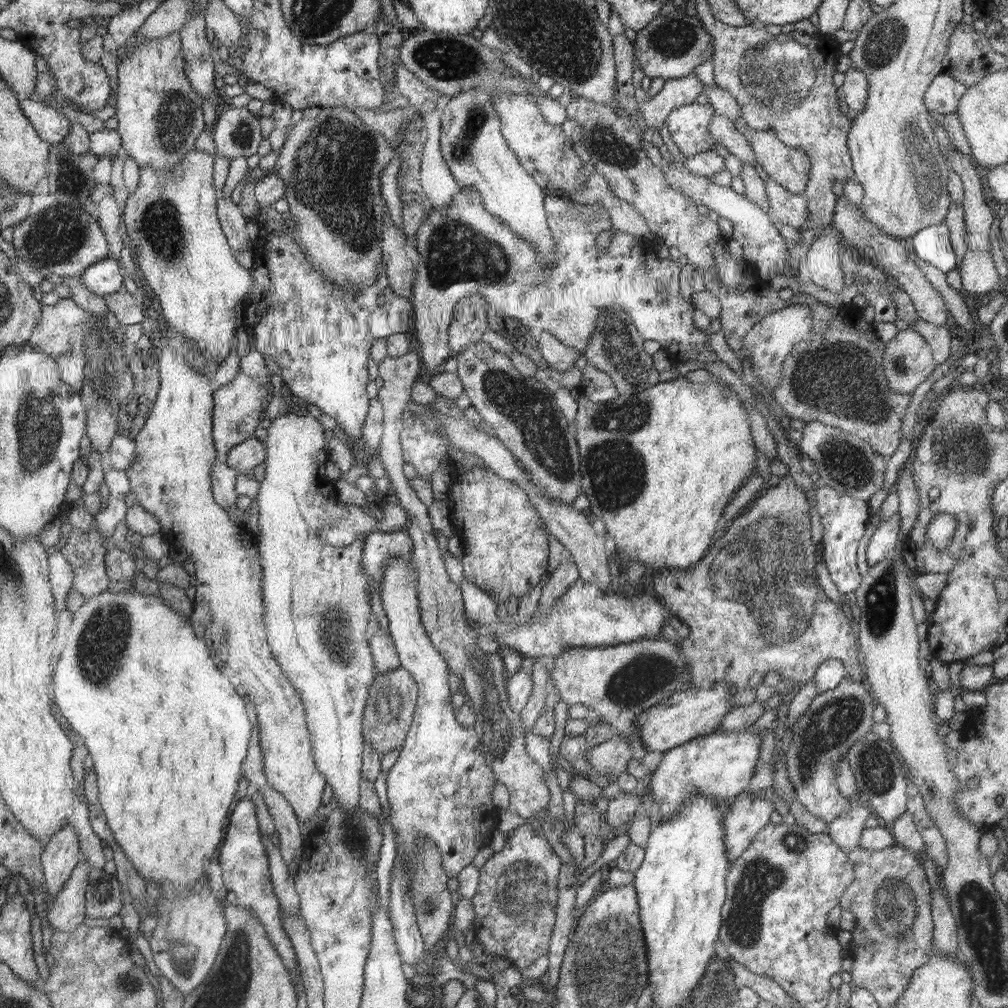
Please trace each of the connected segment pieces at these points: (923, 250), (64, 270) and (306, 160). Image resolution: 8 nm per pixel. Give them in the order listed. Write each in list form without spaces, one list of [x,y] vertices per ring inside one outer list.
[[[928,226],[911,239],[911,245],[918,259],[936,266],[940,272],[946,274],[956,269],[958,260],[952,245],[950,226]]]
[[[60,203],[18,223],[12,244],[15,254],[44,276],[48,273],[60,277],[80,276],[95,262],[108,258],[110,251],[98,218],[88,213],[86,208],[71,208]]]
[[[321,108],[314,119],[304,119],[294,127],[280,150],[273,170],[287,185],[286,199],[290,203],[289,212],[296,216],[295,235],[299,246],[311,261],[312,267],[320,271],[327,280],[334,281],[343,289],[358,289],[371,285],[379,276],[379,266],[383,262],[380,247],[382,208],[384,200],[380,196],[380,170],[394,158],[394,150],[378,131],[370,128],[348,108]]]

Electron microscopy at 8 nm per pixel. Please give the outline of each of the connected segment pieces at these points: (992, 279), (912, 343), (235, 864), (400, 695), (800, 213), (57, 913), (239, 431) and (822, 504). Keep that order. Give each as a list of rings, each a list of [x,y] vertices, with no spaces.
[[[967,251],[962,258],[959,276],[961,291],[967,294],[987,294],[1000,284],[1000,276],[990,253]]]
[[[914,328],[898,330],[894,338],[884,342],[882,369],[888,387],[898,393],[910,393],[929,378],[936,368],[932,351],[931,345]]]
[[[244,797],[232,809],[228,834],[224,839],[223,846],[220,847],[221,853],[217,856],[222,868],[223,883],[234,894],[235,904],[248,908],[248,912],[252,912],[263,922],[263,928],[266,929],[267,936],[275,942],[280,956],[283,957],[284,964],[291,970],[292,976],[296,976],[298,956],[296,956],[291,938],[282,928],[277,894],[272,892],[273,880],[270,880],[271,870],[268,870],[267,847],[263,843],[263,836],[260,836],[260,831],[258,830],[258,822],[256,822],[256,806],[252,804],[251,798]]]
[[[403,667],[378,675],[371,685],[366,710],[363,712],[363,739],[374,745],[380,756],[400,748],[407,740],[411,724],[414,722],[415,708],[418,706],[419,686],[412,674]]]
[[[770,178],[765,180],[765,190],[769,199],[769,210],[766,212],[777,226],[806,228],[809,225],[810,202],[806,197],[788,192],[782,185]]]
[[[83,858],[81,862],[76,866],[74,874],[71,875],[71,878],[67,880],[66,886],[62,891],[59,892],[59,895],[52,898],[52,906],[47,911],[47,920],[50,923],[51,928],[55,931],[62,932],[74,932],[84,924],[84,918],[86,918],[87,910],[87,888],[88,880],[90,876],[88,874],[92,871],[91,866],[89,866],[86,858]]]
[[[238,370],[236,378],[230,384],[215,389],[214,441],[220,457],[225,457],[234,446],[255,436],[260,413],[265,410],[262,402],[272,388],[271,374],[268,374],[268,382],[258,382],[252,376],[244,374],[244,370]]]
[[[824,484],[815,485],[814,488],[816,512],[820,514],[822,526],[824,526],[824,535],[821,540],[824,564],[837,589],[843,595],[855,592],[861,586],[860,582],[863,582],[862,574],[858,572],[858,564],[856,564],[856,558],[858,558],[856,550],[870,522],[870,508],[868,508],[867,501],[839,493],[835,488]]]

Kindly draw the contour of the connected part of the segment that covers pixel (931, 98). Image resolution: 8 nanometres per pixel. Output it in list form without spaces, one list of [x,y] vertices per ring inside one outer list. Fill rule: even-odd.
[[[944,71],[938,75],[926,92],[926,105],[929,112],[940,116],[956,112],[958,101],[967,91],[967,86],[952,78]]]

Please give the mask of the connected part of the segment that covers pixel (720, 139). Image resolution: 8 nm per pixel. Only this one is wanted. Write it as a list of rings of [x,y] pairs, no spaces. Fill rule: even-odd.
[[[714,114],[712,120],[708,122],[708,132],[718,144],[726,146],[736,158],[739,158],[743,163],[746,162],[746,164],[755,164],[756,167],[756,153],[752,151],[750,143],[734,126],[730,118],[726,118],[722,114]]]

